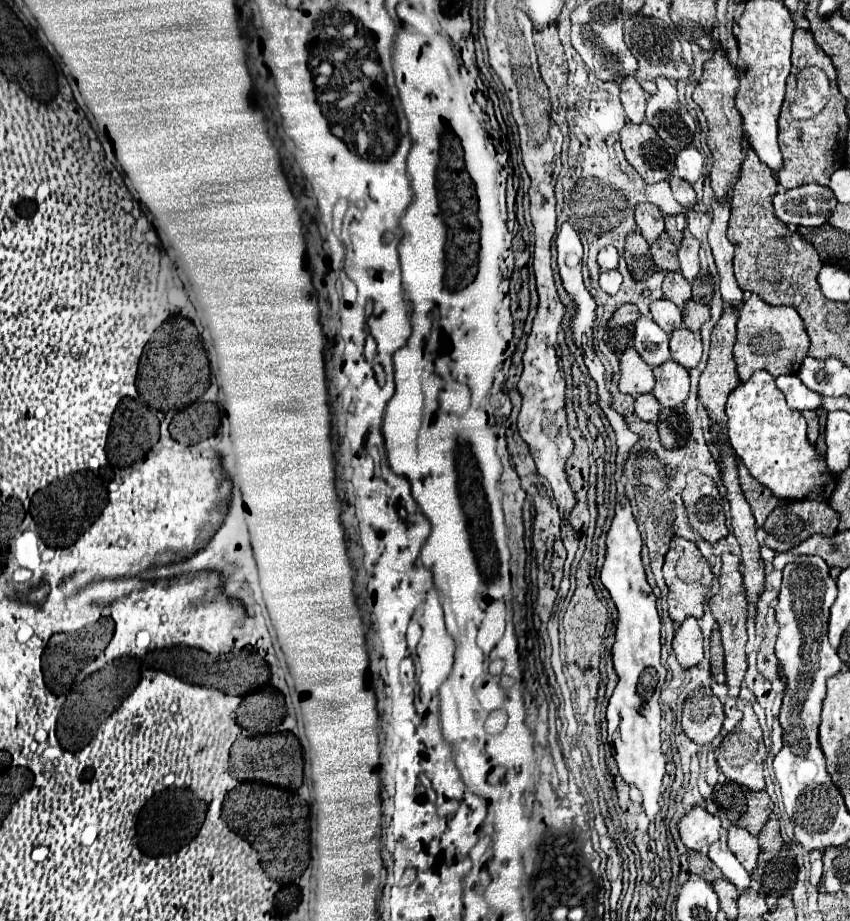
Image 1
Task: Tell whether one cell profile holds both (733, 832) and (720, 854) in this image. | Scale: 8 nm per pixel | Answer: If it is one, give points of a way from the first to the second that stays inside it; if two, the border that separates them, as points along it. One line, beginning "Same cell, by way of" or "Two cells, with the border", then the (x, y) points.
Two cells, with the border (727, 841), (728, 847), (736, 855), (741, 866), (751, 874)

